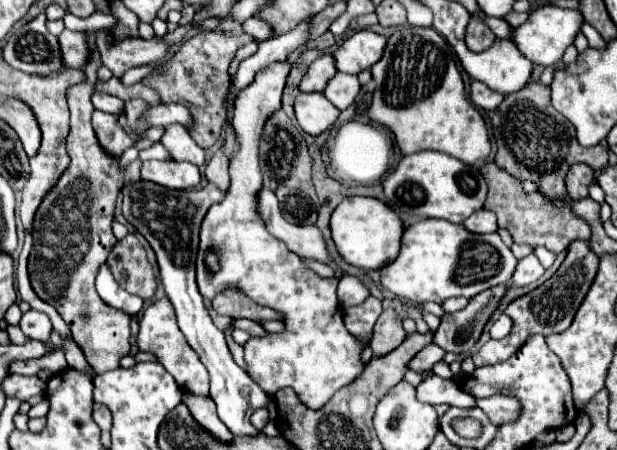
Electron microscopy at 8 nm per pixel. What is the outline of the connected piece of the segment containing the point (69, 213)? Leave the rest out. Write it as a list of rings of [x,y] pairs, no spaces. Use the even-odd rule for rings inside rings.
[[[87,30],[87,42],[89,42],[89,62],[85,66],[85,82],[71,86],[67,90],[67,104],[71,110],[71,132],[67,136],[67,152],[71,156],[71,164],[69,170],[63,172],[63,176],[59,178],[57,186],[43,198],[37,214],[35,214],[35,228],[33,228],[33,250],[29,256],[29,278],[31,278],[31,286],[37,292],[37,296],[41,300],[45,300],[47,304],[55,306],[57,312],[61,314],[61,318],[67,322],[73,340],[77,342],[77,346],[83,350],[87,362],[91,364],[91,368],[97,374],[103,374],[107,370],[115,370],[119,368],[119,360],[123,356],[127,356],[131,352],[131,316],[107,306],[97,290],[95,290],[95,276],[99,266],[107,260],[109,250],[113,250],[113,242],[117,240],[111,232],[111,222],[113,222],[113,210],[115,210],[115,198],[121,190],[121,186],[125,182],[133,182],[139,180],[139,170],[141,170],[141,160],[131,162],[125,170],[119,168],[119,160],[111,158],[109,154],[103,152],[103,148],[97,142],[97,136],[93,132],[91,126],[91,112],[93,112],[93,104],[91,104],[91,74],[97,74],[101,62],[101,56],[97,54],[97,38],[93,30]]]

